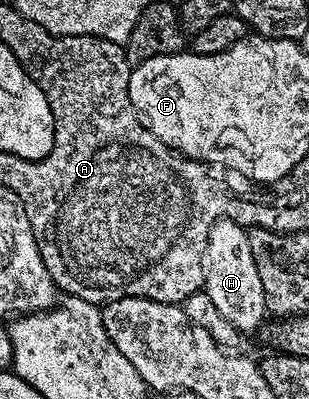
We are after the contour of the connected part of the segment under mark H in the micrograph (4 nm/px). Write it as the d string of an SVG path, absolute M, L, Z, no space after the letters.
M222 217L208 231L208 251L206 254L206 271L204 274L204 292L212 299L217 310L237 327L238 332L247 335L253 329L263 328L262 320L268 317L264 283L260 283L260 271L256 271L256 259L252 259L252 247L248 243L248 232L232 219Z

